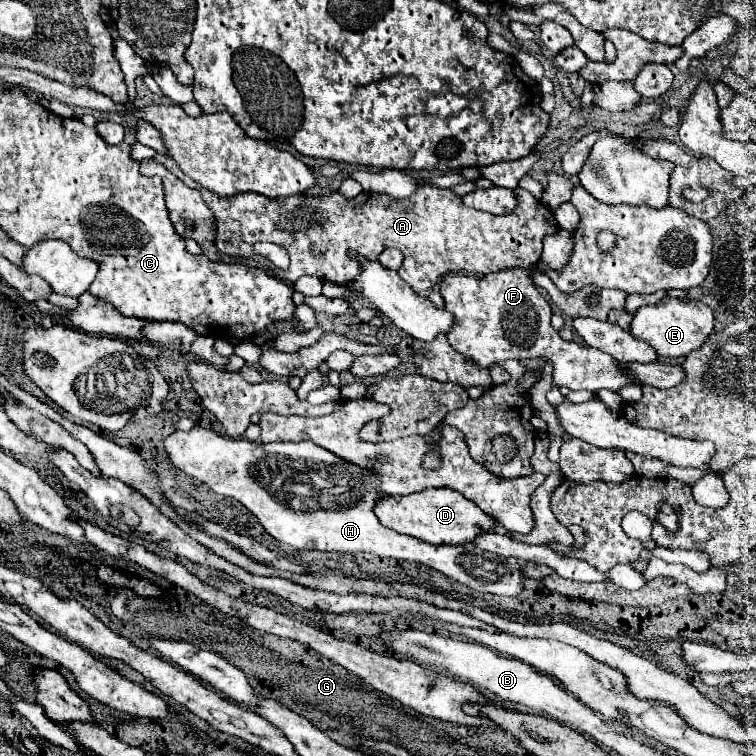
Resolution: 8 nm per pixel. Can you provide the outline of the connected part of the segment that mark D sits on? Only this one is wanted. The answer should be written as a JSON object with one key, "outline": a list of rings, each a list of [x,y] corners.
{"outline":[[[427,488],[409,496],[381,496],[373,508],[379,522],[395,532],[419,538],[429,544],[467,544],[473,536],[487,532],[493,526],[471,500],[451,488]]]}

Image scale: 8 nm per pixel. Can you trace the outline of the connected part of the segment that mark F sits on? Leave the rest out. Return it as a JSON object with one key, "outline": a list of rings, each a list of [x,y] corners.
{"outline":[[[557,230],[551,236],[545,236],[543,240],[543,250],[537,266],[528,268],[507,268],[507,270],[499,270],[493,274],[485,274],[481,276],[467,276],[467,274],[451,274],[447,278],[443,278],[443,282],[439,284],[439,292],[445,300],[445,310],[449,310],[455,320],[457,320],[457,328],[453,328],[453,332],[449,332],[449,344],[469,356],[471,360],[475,360],[481,368],[491,368],[495,362],[499,360],[525,360],[525,358],[545,358],[555,366],[555,386],[563,386],[569,390],[599,390],[599,388],[609,388],[609,390],[619,390],[623,386],[627,386],[631,382],[629,376],[625,376],[621,364],[617,360],[613,360],[609,354],[605,352],[597,352],[595,348],[589,346],[579,346],[575,342],[565,342],[561,340],[561,336],[557,334],[557,330],[553,330],[551,326],[551,304],[549,300],[537,290],[531,273],[542,272],[544,268],[555,271],[562,270],[563,266],[569,262],[569,256],[573,252],[573,234],[567,230]]]}

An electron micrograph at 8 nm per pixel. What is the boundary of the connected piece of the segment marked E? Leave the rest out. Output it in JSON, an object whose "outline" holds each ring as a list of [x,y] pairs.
{"outline":[[[665,298],[653,306],[643,306],[635,312],[631,322],[631,336],[645,340],[659,356],[679,358],[701,348],[713,332],[713,310],[703,302]]]}

